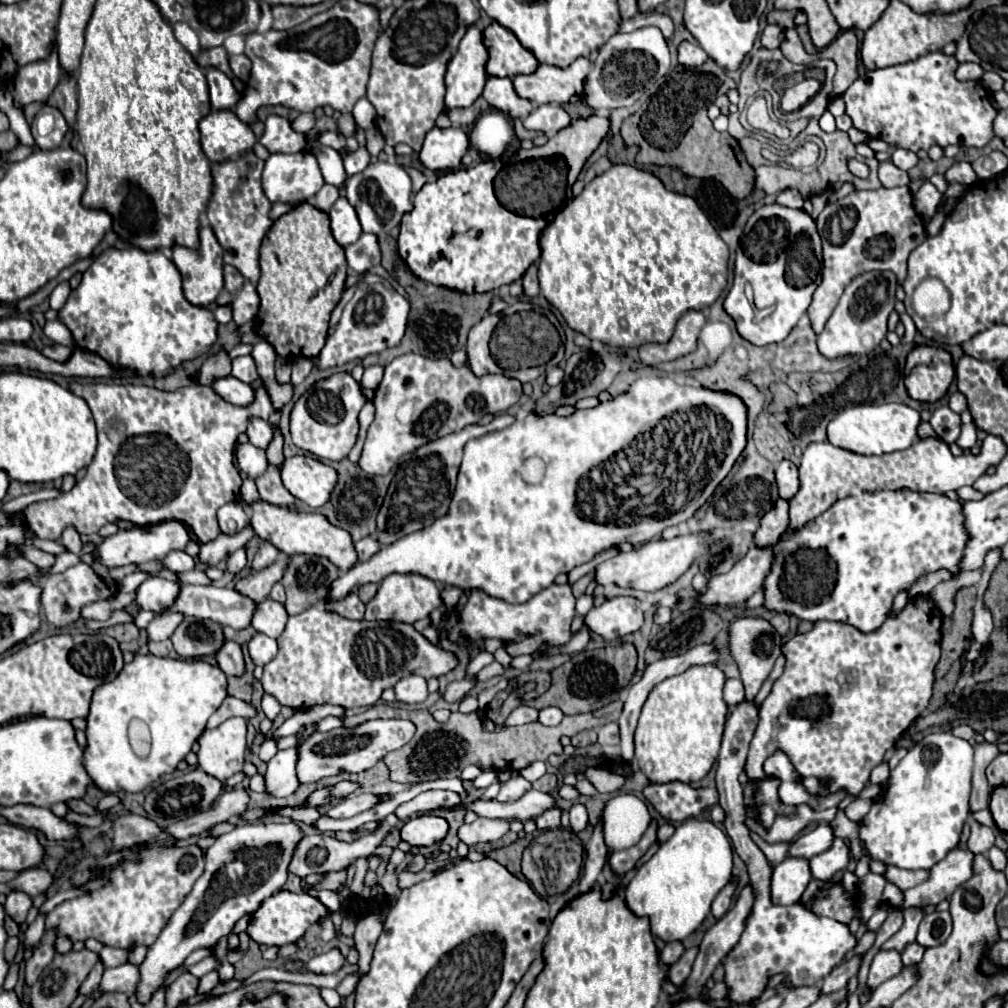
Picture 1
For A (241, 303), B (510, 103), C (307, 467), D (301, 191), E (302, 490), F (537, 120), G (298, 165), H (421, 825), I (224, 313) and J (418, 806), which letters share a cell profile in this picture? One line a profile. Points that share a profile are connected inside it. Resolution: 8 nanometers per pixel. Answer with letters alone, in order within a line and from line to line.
A
B
C E
D G
F
H
I
J

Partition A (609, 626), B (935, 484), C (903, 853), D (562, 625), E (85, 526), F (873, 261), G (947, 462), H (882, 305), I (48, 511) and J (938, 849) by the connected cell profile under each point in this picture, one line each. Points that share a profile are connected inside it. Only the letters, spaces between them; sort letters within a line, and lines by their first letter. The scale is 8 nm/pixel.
A
B G
C J
D
E I
F
H

